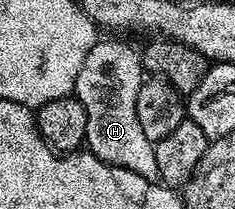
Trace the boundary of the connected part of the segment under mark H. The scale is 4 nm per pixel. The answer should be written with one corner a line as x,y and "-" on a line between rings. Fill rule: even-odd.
99,39
88,50
88,58
84,58
76,78
73,95
84,106
84,114
88,114
85,147
114,168
132,170
140,178
157,181
155,141
144,135
140,118
136,118
136,98
144,82
142,57
122,41
125,39
114,39
118,40

